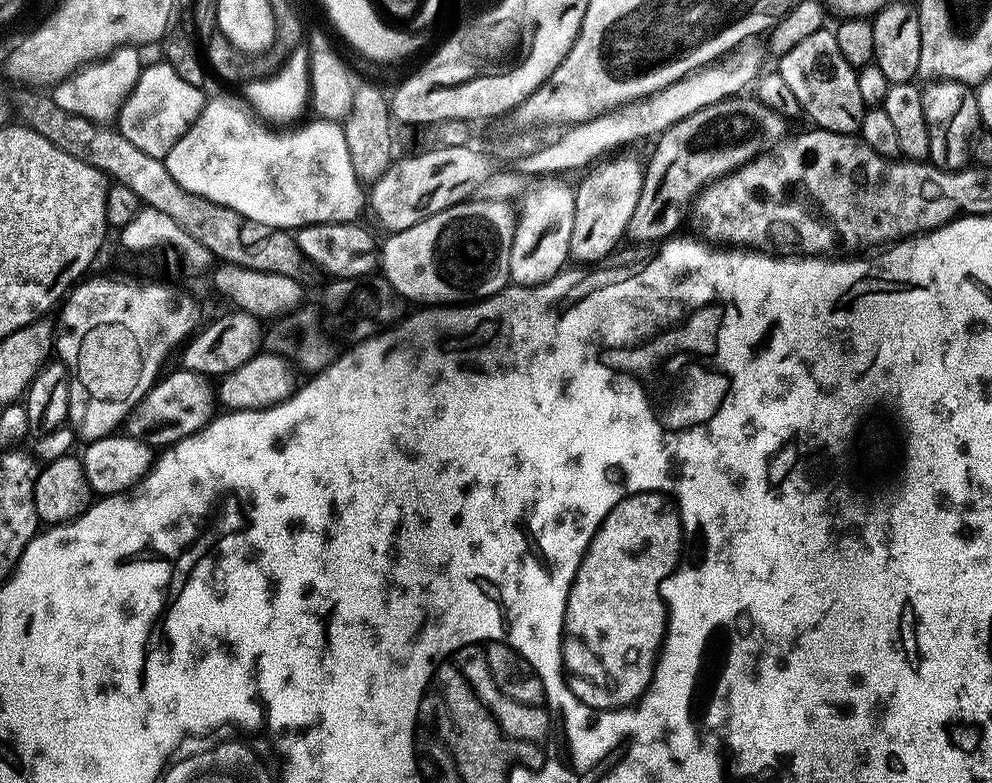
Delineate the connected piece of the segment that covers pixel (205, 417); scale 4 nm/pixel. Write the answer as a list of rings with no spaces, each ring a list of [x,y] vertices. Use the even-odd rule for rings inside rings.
[[[183,370],[166,376],[153,383],[126,420],[127,435],[143,438],[153,446],[171,446],[179,440],[189,439],[207,428],[218,412],[218,392],[209,377]]]

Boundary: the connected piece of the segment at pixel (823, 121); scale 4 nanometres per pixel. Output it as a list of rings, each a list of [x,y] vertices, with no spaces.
[[[828,28],[807,35],[794,49],[779,57],[778,71],[798,99],[801,111],[821,131],[857,135],[862,129],[866,105],[862,102],[857,71],[842,58],[835,33]]]

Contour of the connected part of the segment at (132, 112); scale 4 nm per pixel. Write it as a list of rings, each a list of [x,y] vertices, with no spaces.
[[[168,63],[149,64],[141,71],[138,82],[120,108],[118,131],[130,138],[130,142],[134,142],[138,150],[163,158],[200,117],[200,111],[206,103],[206,96],[200,91],[201,85],[178,78],[178,74]]]

